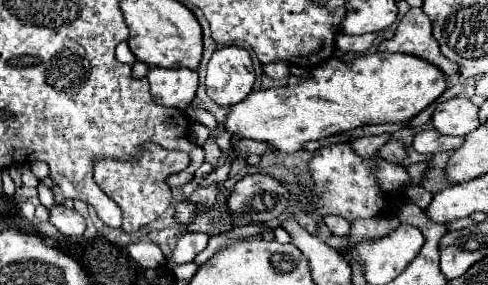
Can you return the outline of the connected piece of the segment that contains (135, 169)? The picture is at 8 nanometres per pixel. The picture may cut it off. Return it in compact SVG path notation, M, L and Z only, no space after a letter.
M148 144L144 154L136 162L118 162L118 160L102 160L94 166L96 184L122 208L122 230L136 232L140 226L154 222L172 202L172 192L166 186L166 178L178 173L189 165L190 159L185 152L164 150L158 144Z

